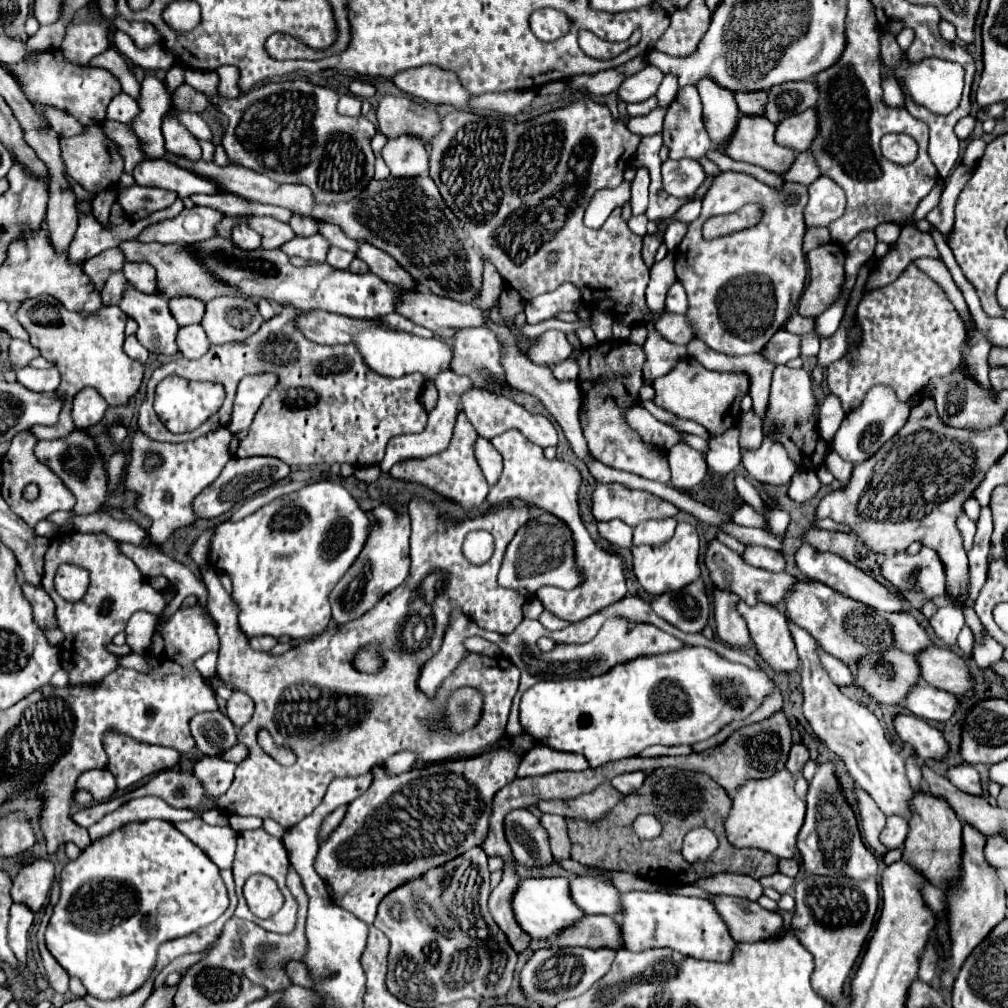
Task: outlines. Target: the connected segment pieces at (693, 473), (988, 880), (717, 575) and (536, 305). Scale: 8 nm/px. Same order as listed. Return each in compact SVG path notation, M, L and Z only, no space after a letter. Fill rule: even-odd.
M676 443L668 451L668 463L672 471L672 487L680 491L694 489L706 475L706 461L702 453L686 443Z
M964 825L962 831L964 841L964 853L962 853L962 871L964 881L960 889L952 889L948 895L948 923L950 923L950 959L952 959L952 975L958 975L962 969L966 957L988 937L988 933L1006 919L1006 895L1002 889L1002 883L998 881L994 867L990 867L984 859L984 837L974 827Z
M712 539L706 547L706 557L704 557L704 563L710 571L710 579L714 583L714 587L718 587L720 591L730 591L730 593L736 593L740 599L744 599L748 605L756 605L758 601L764 601L764 603L770 603L774 607L780 607L784 609L784 595L786 591L794 585L794 577L780 571L780 573L772 573L772 571L764 571L764 569L758 569L758 567L752 567L752 565L746 565L742 561L742 557L728 549L724 543L720 543L718 539Z
M564 283L556 291L540 295L534 301L526 303L526 311L524 311L526 323L536 325L540 321L556 317L560 311L576 311L580 303L582 303L580 291L574 285Z

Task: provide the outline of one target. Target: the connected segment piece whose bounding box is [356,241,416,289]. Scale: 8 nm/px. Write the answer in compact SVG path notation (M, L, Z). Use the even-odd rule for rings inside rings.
M358 241L358 249L356 249L356 257L360 257L362 261L368 263L370 271L374 275L378 275L380 279L384 279L386 283L396 285L398 289L408 289L408 287L416 287L414 279L388 255L378 251L374 245L370 245L368 241Z

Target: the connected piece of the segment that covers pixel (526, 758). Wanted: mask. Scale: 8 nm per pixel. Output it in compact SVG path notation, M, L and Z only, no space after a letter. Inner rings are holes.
M536 745L522 755L518 777L546 775L554 771L584 771L584 769L588 769L586 757L578 753L558 753L554 749L546 749L546 745Z

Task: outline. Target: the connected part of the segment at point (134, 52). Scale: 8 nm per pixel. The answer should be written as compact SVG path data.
M114 33L112 37L114 45L128 57L132 63L144 67L144 69L170 69L174 65L174 57L170 57L168 49L162 49L162 45L154 45L150 49L138 49L136 45L130 43L130 37L124 33Z

